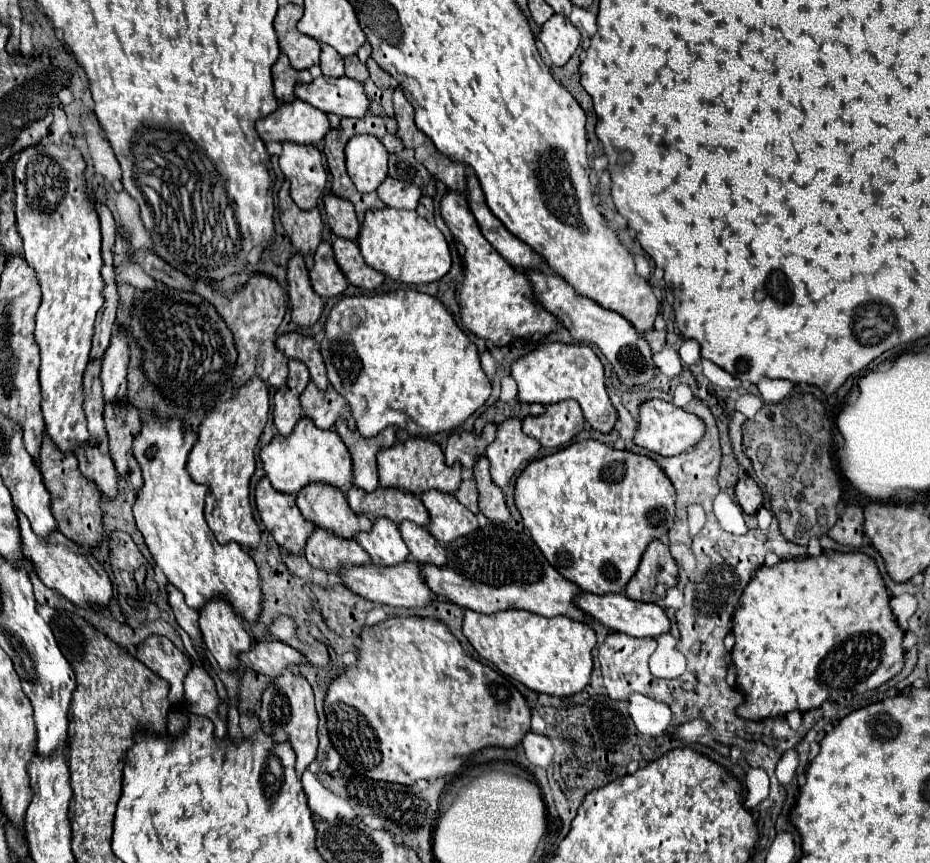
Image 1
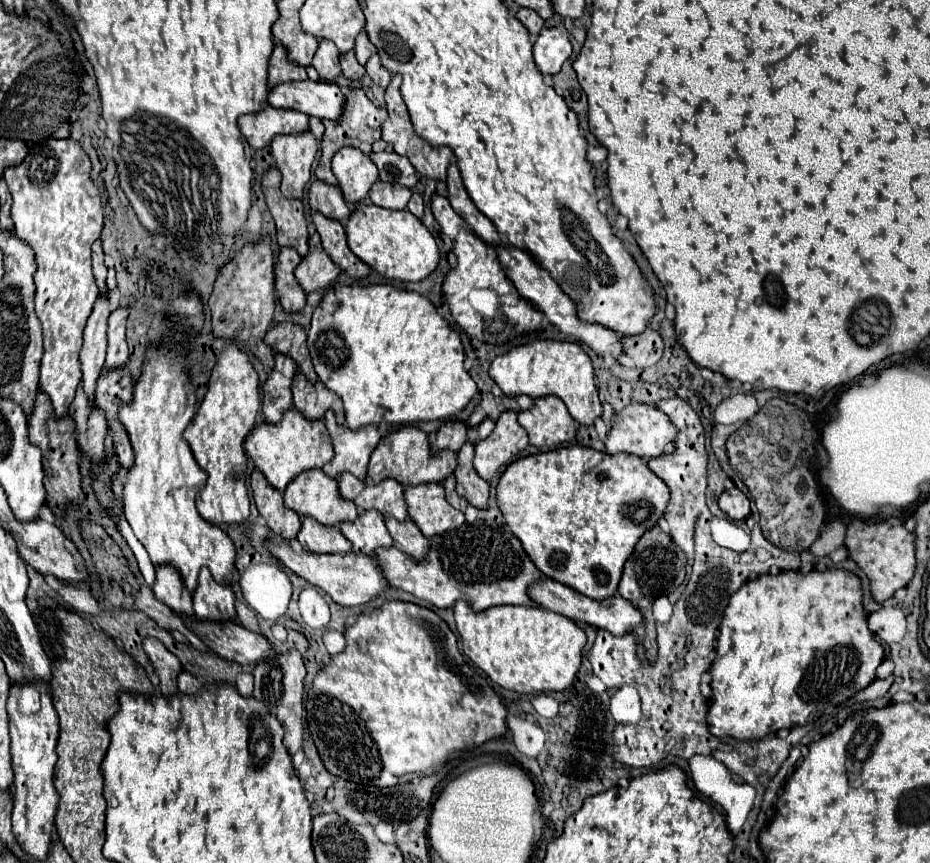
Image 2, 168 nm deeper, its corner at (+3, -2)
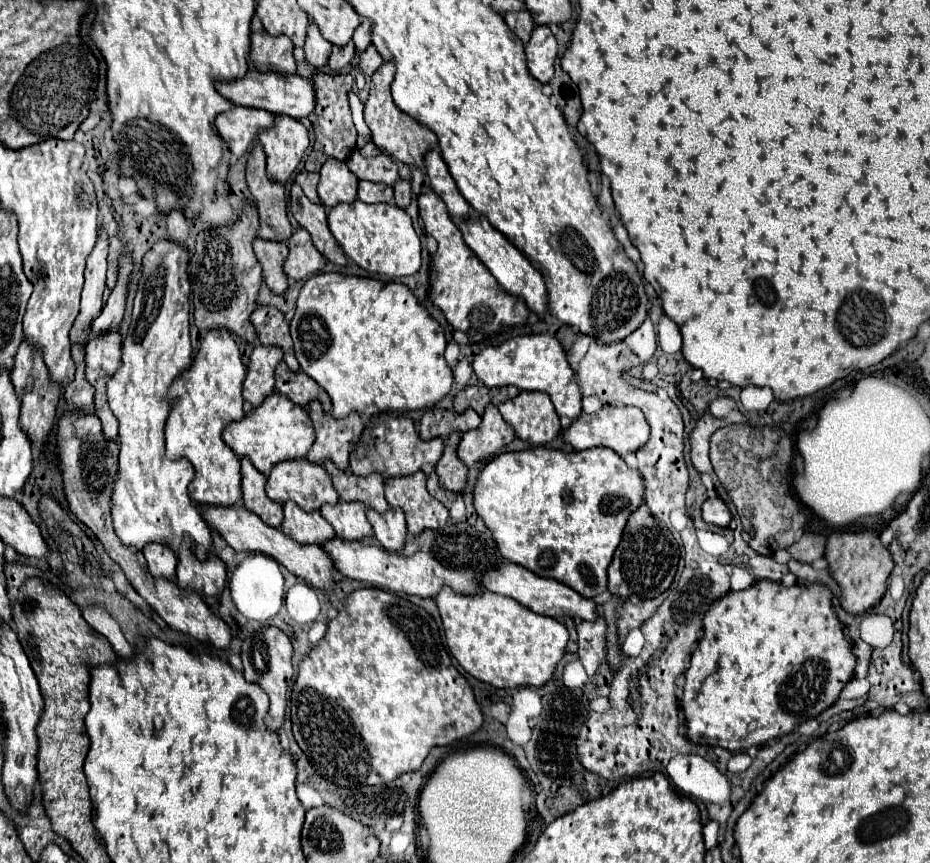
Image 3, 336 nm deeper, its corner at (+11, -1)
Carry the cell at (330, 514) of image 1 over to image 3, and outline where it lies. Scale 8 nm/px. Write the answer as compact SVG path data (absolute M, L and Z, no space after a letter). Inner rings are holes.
M295 458L295 460L287 460L287 462L279 462L271 474L267 476L267 484L265 484L265 492L269 498L277 500L277 502L285 502L285 500L293 500L297 506L301 506L307 512L319 510L323 504L337 504L339 496L337 490L331 484L331 476L327 474L327 470L323 468L323 464L311 464L305 458Z

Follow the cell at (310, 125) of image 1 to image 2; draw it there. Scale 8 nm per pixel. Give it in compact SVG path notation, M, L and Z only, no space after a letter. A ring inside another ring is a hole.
M265 107L259 113L241 115L239 129L253 149L263 149L275 135L309 131L309 117L301 111Z

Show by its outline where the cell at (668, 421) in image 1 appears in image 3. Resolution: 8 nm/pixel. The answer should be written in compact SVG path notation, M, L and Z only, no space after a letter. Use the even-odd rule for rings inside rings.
M603 406L595 414L581 414L579 418L575 418L571 426L563 430L563 440L573 446L573 450L605 446L617 452L619 456L625 456L639 450L649 440L649 424L643 412L635 406Z

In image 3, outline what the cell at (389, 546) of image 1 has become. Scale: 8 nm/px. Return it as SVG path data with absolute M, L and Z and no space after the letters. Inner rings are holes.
M337 502L325 504L319 508L325 520L335 528L335 534L345 540L361 540L365 536L373 536L373 528L365 518L363 502Z

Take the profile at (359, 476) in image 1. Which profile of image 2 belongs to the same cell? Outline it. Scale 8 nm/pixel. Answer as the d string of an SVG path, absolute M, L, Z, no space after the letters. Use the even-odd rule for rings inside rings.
M327 411L323 421L335 447L335 457L323 467L323 471L333 479L339 479L341 473L353 473L355 477L365 481L369 455L381 441L377 426L369 425L359 431L351 431L349 427L337 425L333 411Z

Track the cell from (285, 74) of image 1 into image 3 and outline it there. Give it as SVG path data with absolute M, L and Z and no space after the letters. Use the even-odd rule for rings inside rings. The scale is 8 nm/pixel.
M253 32L251 34L251 50L249 50L251 62L259 70L279 70L295 74L295 58L293 58L293 42L285 36L273 38L265 32Z

